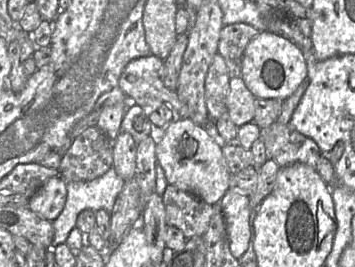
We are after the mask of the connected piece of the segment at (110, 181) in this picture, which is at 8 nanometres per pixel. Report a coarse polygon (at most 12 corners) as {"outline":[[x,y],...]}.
{"outline":[[114,167],[91,181],[67,182],[52,222],[53,245],[66,243],[83,210],[111,213],[124,180]]}

